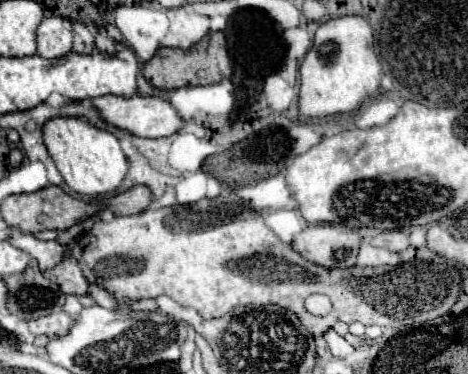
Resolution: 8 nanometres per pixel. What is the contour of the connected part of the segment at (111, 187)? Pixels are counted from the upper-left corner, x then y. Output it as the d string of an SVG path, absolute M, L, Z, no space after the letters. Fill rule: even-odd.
M51 117L45 121L43 141L65 183L81 195L115 191L127 173L127 159L115 135L91 125L85 117Z

